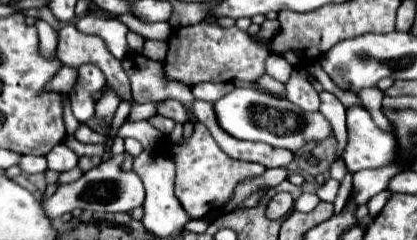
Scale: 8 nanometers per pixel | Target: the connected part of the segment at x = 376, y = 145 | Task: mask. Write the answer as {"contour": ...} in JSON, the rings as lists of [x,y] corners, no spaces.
{"contour":[[[361,106],[347,110],[347,148],[343,160],[351,172],[365,168],[389,166],[401,160],[399,140],[391,132],[383,132]]]}

